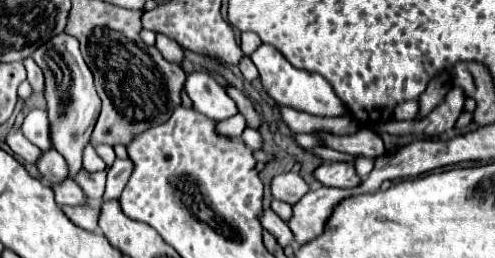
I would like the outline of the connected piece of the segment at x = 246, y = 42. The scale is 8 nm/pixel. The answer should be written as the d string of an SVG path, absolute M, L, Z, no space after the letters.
M243 32L243 34L241 34L241 50L243 50L245 54L255 52L259 46L261 46L261 38L259 38L255 32Z

